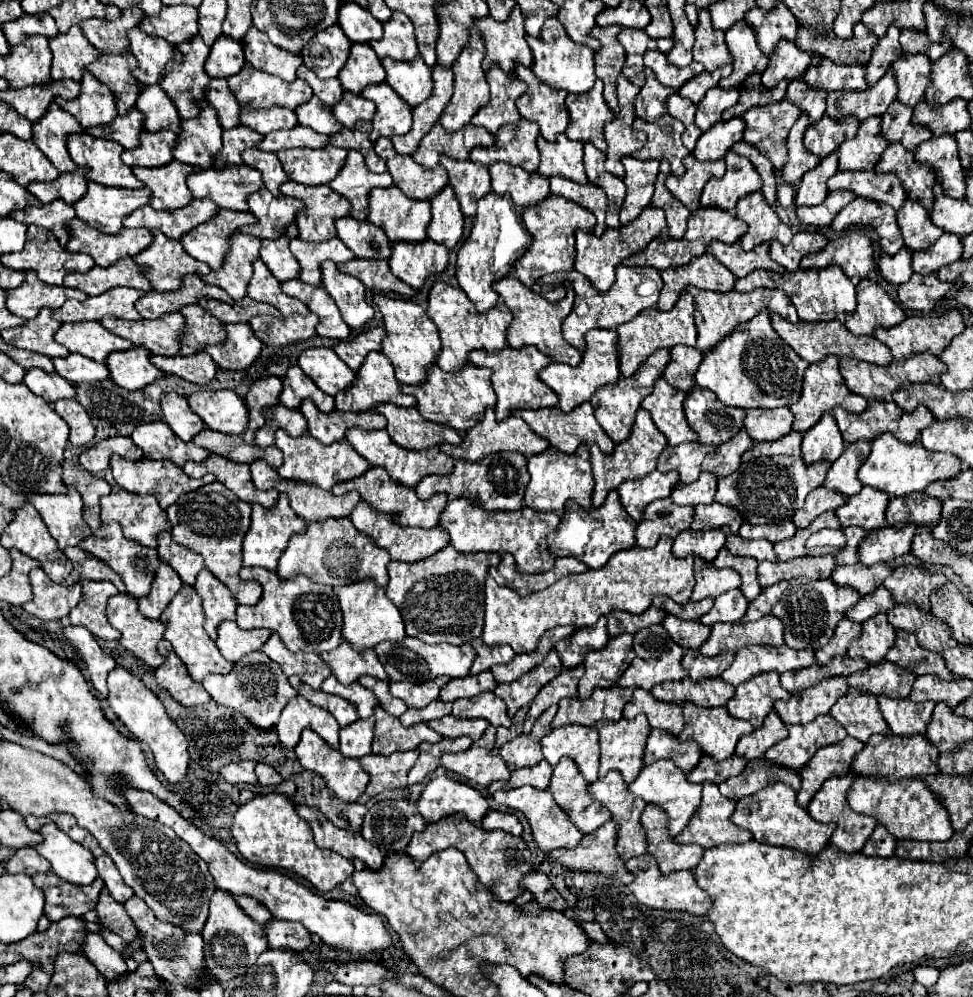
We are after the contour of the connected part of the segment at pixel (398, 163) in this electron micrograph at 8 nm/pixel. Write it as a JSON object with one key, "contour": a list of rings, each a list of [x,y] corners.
{"contour":[[[379,137],[373,143],[375,153],[387,163],[387,169],[405,195],[411,199],[429,199],[447,185],[447,171],[441,165],[427,169],[411,159],[411,155],[399,155],[387,137]]]}

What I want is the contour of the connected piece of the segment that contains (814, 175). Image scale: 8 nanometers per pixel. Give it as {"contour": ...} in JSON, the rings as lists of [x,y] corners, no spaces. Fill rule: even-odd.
{"contour":[[[831,153],[823,157],[815,169],[807,171],[807,175],[803,175],[801,179],[801,187],[797,189],[795,205],[823,203],[823,199],[827,197],[827,179],[837,173],[837,163],[837,153]]]}

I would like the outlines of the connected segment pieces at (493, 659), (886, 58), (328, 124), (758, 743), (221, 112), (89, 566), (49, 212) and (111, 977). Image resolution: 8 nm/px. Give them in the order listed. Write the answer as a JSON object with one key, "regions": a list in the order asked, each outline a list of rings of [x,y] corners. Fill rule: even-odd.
{"regions":[[[[473,639],[471,645],[477,653],[471,665],[471,675],[487,671],[491,665],[509,663],[515,657],[515,651],[509,645],[485,645],[481,639]]],[[[891,25],[887,35],[879,39],[879,43],[871,51],[871,61],[867,63],[867,83],[877,83],[877,79],[885,75],[891,63],[901,57],[901,53],[903,51],[899,45],[899,27]]],[[[311,97],[307,103],[299,105],[295,109],[295,115],[297,115],[299,125],[311,127],[325,135],[333,135],[343,129],[343,125],[335,117],[331,117],[331,109],[323,107],[323,103],[319,103],[319,99],[315,99],[315,97]]],[[[771,711],[763,725],[759,729],[755,729],[751,735],[743,735],[737,743],[735,755],[745,757],[745,759],[759,759],[765,757],[765,751],[769,747],[773,747],[775,743],[779,743],[781,739],[787,737],[787,727],[785,723],[779,719],[779,715],[775,711]]],[[[211,79],[205,89],[205,99],[217,111],[217,119],[223,129],[239,125],[239,105],[235,95],[227,91],[225,79]]],[[[67,547],[63,549],[67,559],[73,563],[73,577],[75,579],[91,579],[91,581],[111,581],[119,593],[125,593],[125,585],[119,579],[119,575],[101,559],[93,557],[91,553],[79,549],[79,547]]],[[[55,199],[55,201],[51,201],[49,205],[41,205],[35,206],[39,207],[36,213],[34,213],[31,217],[27,217],[25,215],[25,210],[30,207],[25,208],[24,210],[19,211],[19,217],[21,217],[21,223],[25,223],[26,225],[37,225],[41,227],[45,227],[45,229],[49,229],[49,231],[53,231],[55,235],[57,235],[57,239],[59,239],[59,243],[65,247],[65,243],[67,243],[67,239],[69,239],[69,221],[71,221],[71,217],[75,217],[75,213],[73,213],[73,207],[71,205],[67,205],[67,203],[63,203],[61,199]]],[[[97,933],[87,935],[87,951],[85,957],[105,975],[107,981],[115,981],[127,973],[125,959],[119,951],[111,949]]]]}

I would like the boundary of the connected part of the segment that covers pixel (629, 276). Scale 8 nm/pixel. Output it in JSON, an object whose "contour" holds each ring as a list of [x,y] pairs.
{"contour":[[[617,265],[615,271],[617,271],[617,279],[611,285],[611,289],[605,293],[599,293],[579,271],[573,271],[573,273],[577,273],[577,275],[571,275],[571,277],[575,277],[575,281],[571,279],[573,291],[575,291],[575,305],[573,305],[573,311],[565,317],[565,321],[561,325],[563,339],[571,347],[583,351],[583,339],[589,329],[615,329],[617,325],[633,319],[643,309],[655,307],[655,303],[659,299],[659,291],[663,287],[661,275],[659,275],[659,271],[655,271],[655,267]]]}

